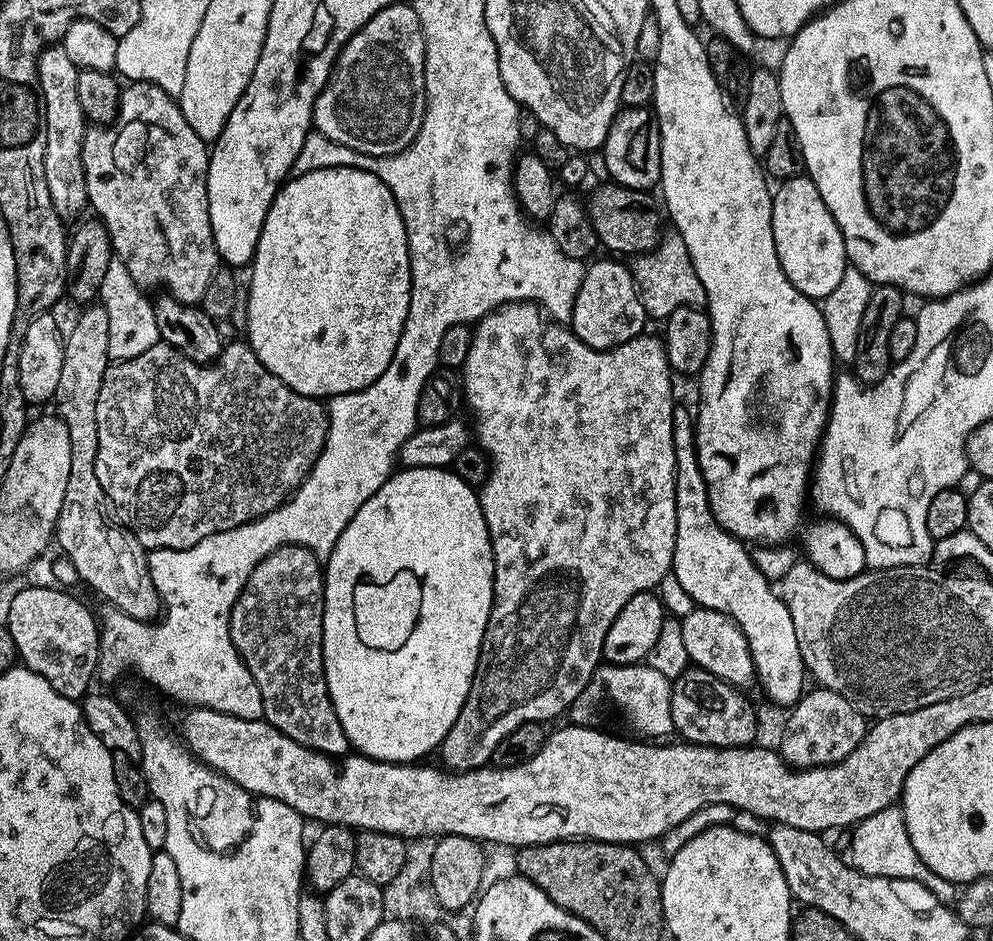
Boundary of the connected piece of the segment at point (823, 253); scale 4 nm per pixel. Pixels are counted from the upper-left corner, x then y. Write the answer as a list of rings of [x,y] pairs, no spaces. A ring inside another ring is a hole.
[[[806,174],[783,181],[779,187],[772,194],[772,229],[778,262],[800,293],[823,300],[836,289],[848,265],[845,240],[818,188]]]

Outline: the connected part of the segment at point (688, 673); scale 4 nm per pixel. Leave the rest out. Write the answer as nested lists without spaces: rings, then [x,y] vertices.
[[[690,666],[672,680],[672,726],[689,744],[711,748],[746,748],[756,736],[756,712],[744,701],[745,694],[706,670]]]

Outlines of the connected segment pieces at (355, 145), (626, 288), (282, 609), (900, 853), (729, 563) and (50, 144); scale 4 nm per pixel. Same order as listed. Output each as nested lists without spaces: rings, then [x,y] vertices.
[[[394,2],[359,28],[340,50],[330,78],[318,94],[312,122],[321,136],[371,156],[393,156],[414,142],[424,121],[424,35],[411,3]]]
[[[619,259],[596,260],[584,269],[584,277],[572,307],[570,327],[582,343],[591,348],[618,348],[645,331],[646,313],[636,289],[631,267],[619,264]]]
[[[287,544],[269,554],[268,557],[253,570],[253,573],[250,574],[245,588],[241,590],[240,597],[236,599],[232,607],[230,634],[232,635],[234,646],[238,650],[238,654],[244,660],[246,670],[250,670],[250,674],[254,674],[254,682],[258,682],[258,690],[262,694],[262,706],[264,707],[263,719],[267,720],[269,724],[273,724],[282,734],[294,738],[294,742],[298,742],[307,748],[313,748],[315,752],[327,752],[329,756],[339,758],[349,751],[350,745],[346,734],[342,730],[342,726],[338,722],[338,714],[334,714],[334,706],[330,702],[330,694],[328,693],[328,684],[324,680],[324,651],[322,650],[323,617],[324,570],[321,557],[314,555],[308,548],[303,548],[297,544]]]
[[[898,806],[878,810],[878,814],[870,814],[870,818],[860,821],[851,829],[852,832],[852,856],[850,863],[867,876],[881,876],[882,878],[906,878],[922,882],[943,904],[951,905],[957,899],[957,885],[949,880],[938,878],[918,858],[918,850],[910,842],[910,834],[906,834],[906,822],[904,812]]]
[[[680,406],[672,410],[672,434],[674,436],[674,458],[676,459],[676,545],[672,559],[671,575],[682,582],[686,594],[690,594],[693,605],[720,611],[741,628],[749,643],[750,654],[755,668],[755,679],[764,687],[764,692],[776,704],[793,706],[799,703],[806,692],[806,669],[802,650],[798,650],[798,634],[794,634],[794,618],[790,618],[790,610],[781,602],[773,585],[754,566],[752,553],[745,541],[736,539],[722,527],[712,516],[706,481],[702,478],[702,470],[696,457],[696,430],[694,416]]]
[[[56,42],[45,48],[38,58],[36,73],[46,118],[46,186],[50,186],[50,202],[54,202],[54,210],[61,220],[71,222],[83,208],[89,207],[86,174],[82,166],[86,117],[78,102],[78,69],[74,62],[70,62],[63,43]]]

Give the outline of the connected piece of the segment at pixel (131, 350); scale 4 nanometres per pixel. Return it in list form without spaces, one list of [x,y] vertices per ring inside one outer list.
[[[113,258],[107,267],[98,295],[99,303],[104,305],[110,317],[109,361],[137,358],[138,354],[150,350],[150,346],[161,343],[156,306],[150,296],[148,300],[148,296],[149,293],[138,282],[134,282],[134,278],[130,278],[130,270],[126,270],[124,263]]]

